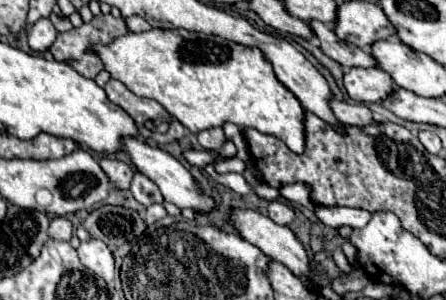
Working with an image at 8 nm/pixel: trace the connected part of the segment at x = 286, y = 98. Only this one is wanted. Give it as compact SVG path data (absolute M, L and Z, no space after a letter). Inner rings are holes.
M149 30L125 34L107 46L95 46L111 78L121 80L133 94L157 100L189 132L233 122L239 128L257 128L303 154L307 142L305 110L299 98L275 78L271 62L257 46L239 46L213 34L187 30Z

